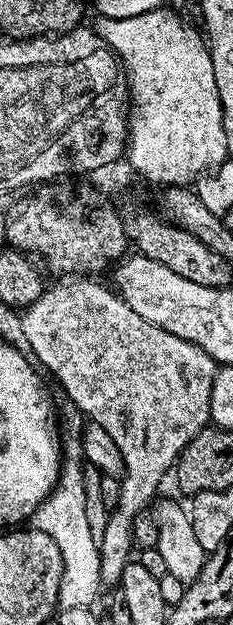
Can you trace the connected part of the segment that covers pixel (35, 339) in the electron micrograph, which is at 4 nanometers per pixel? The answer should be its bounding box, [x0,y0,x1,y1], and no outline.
[21,274,216,590]

